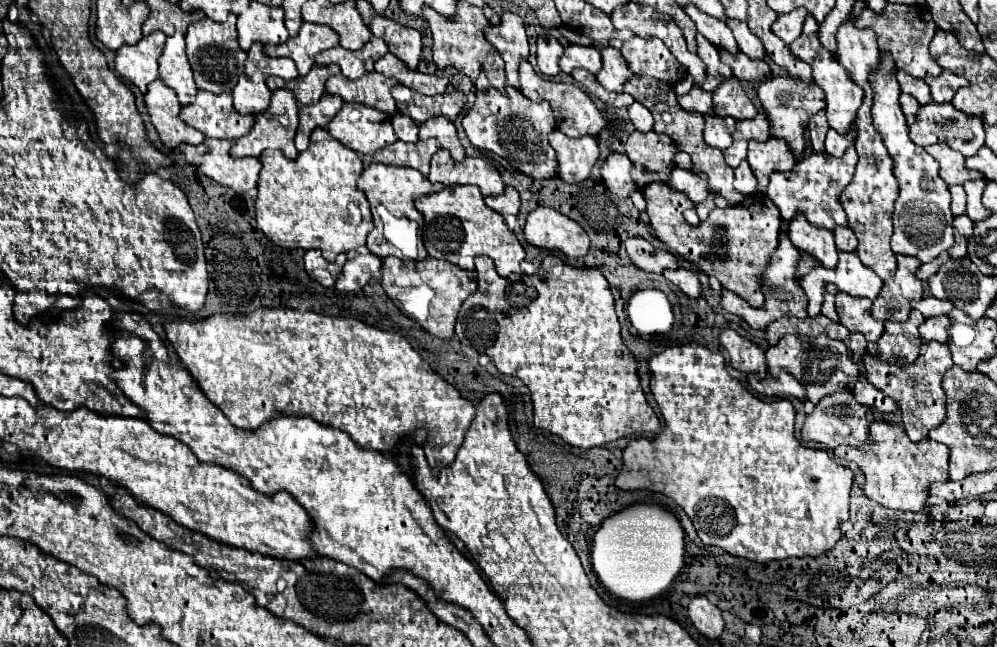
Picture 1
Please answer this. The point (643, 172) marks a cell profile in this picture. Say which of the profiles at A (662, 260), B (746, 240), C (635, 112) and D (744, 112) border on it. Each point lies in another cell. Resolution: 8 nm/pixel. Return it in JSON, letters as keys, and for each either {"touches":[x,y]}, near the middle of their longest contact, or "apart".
{"A":"apart","B":{"touches":[656,181]},"C":{"touches":[643,132]},"D":"apart"}

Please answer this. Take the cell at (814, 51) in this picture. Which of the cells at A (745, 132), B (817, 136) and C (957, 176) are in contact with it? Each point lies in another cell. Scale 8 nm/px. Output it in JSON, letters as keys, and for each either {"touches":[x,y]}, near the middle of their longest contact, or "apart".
{"A":"apart","B":{"touches":[827,119]},"C":"apart"}

